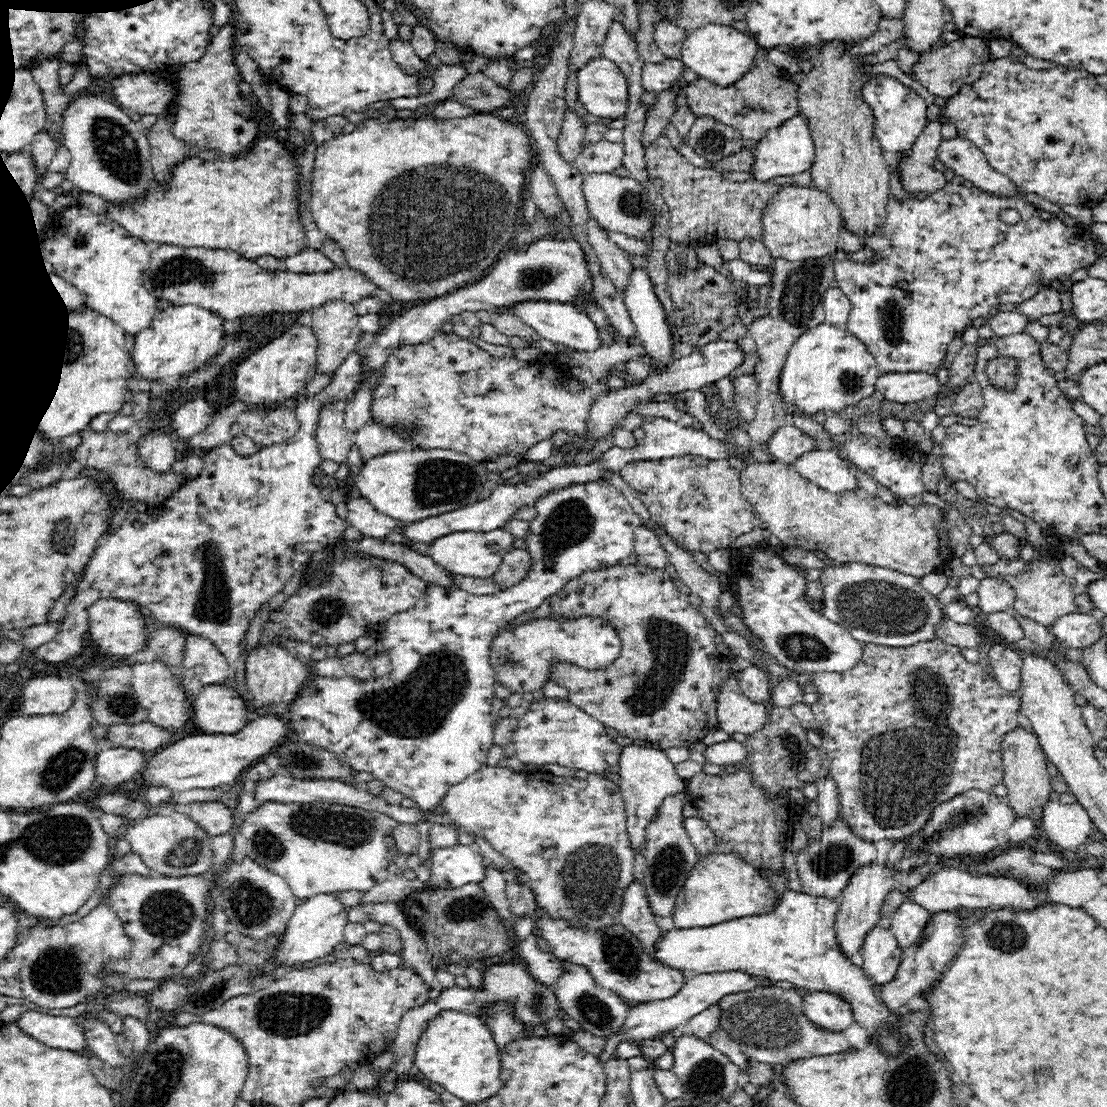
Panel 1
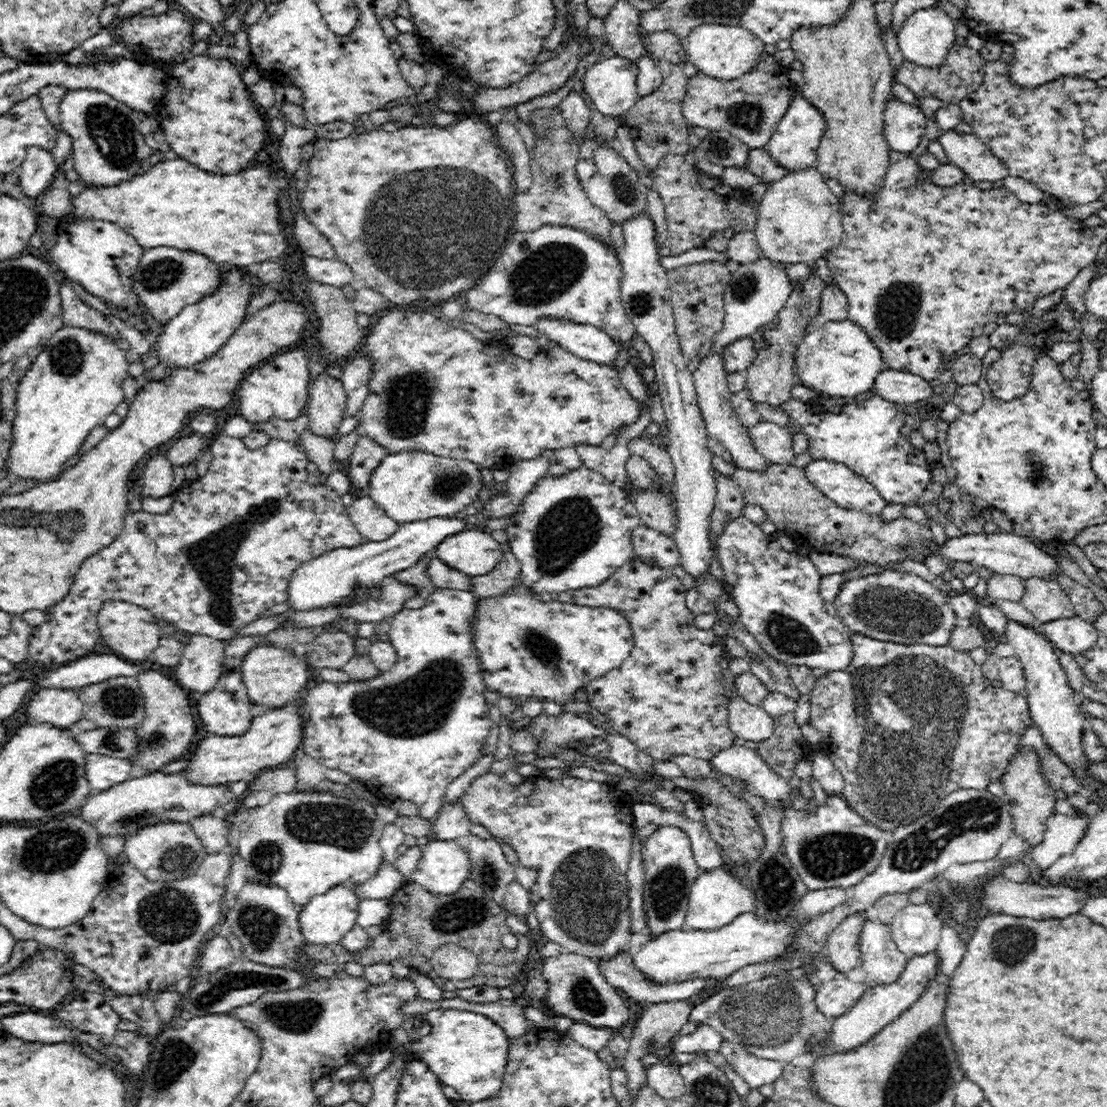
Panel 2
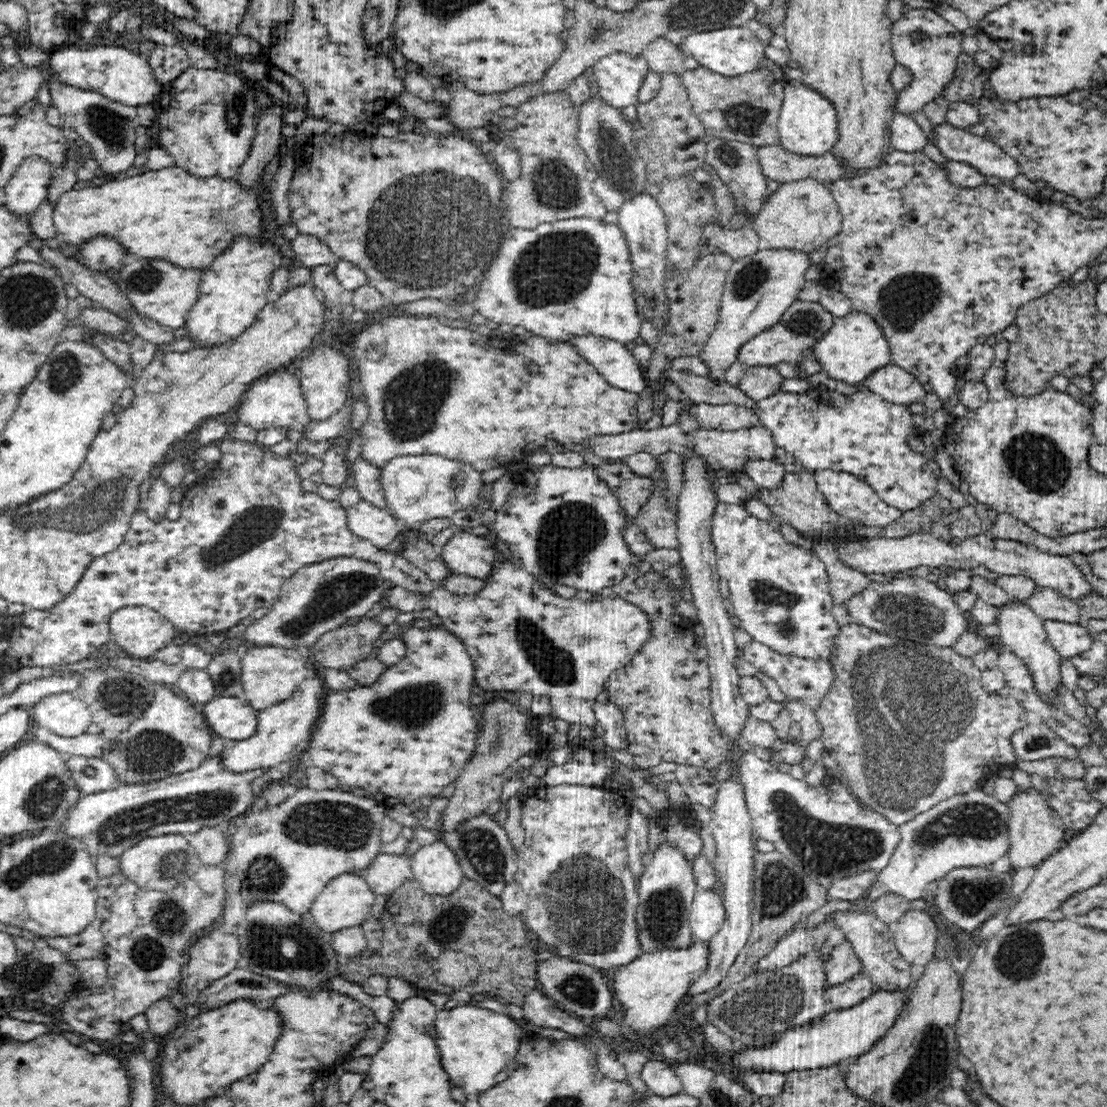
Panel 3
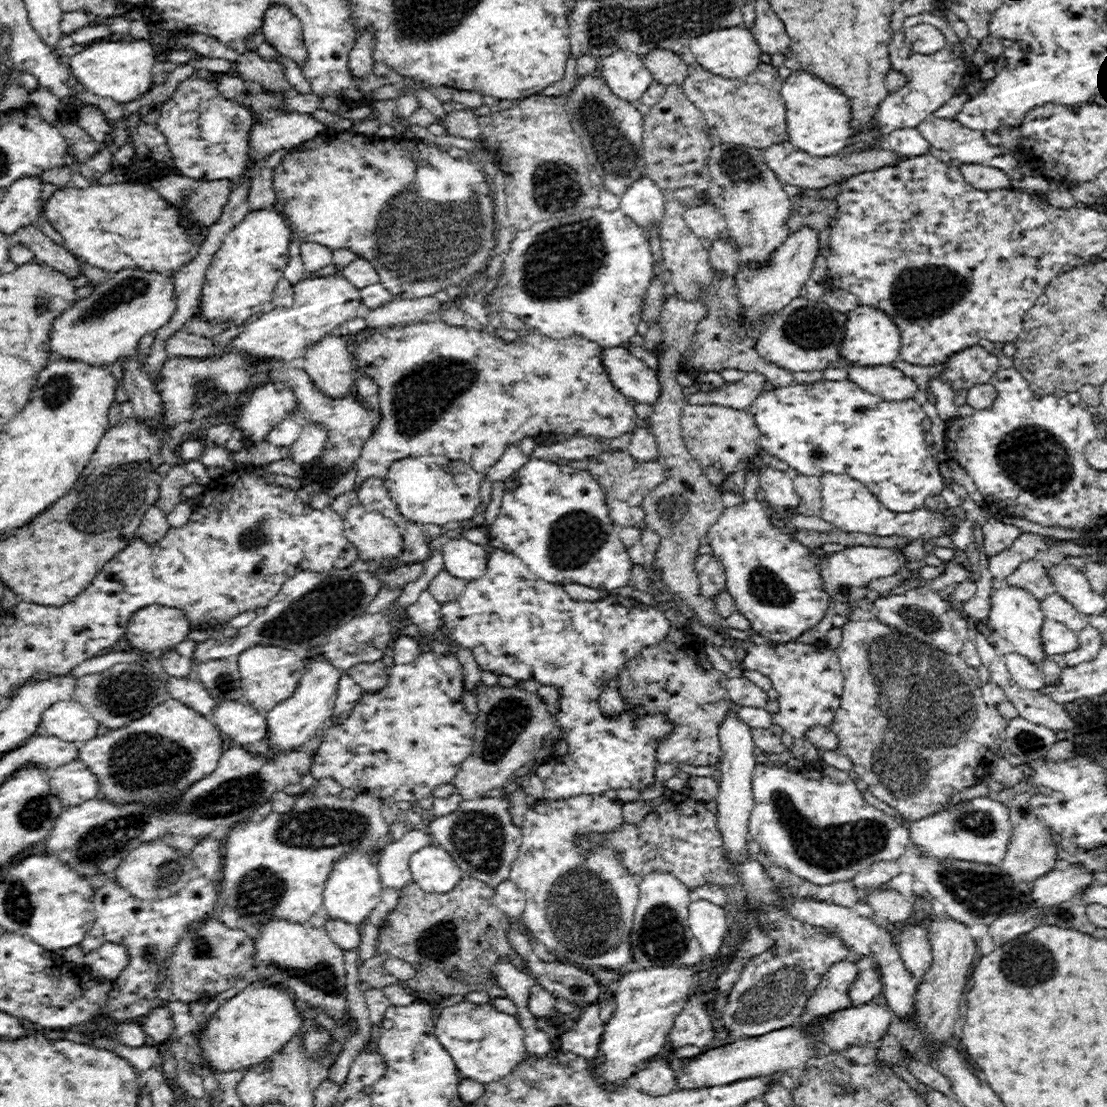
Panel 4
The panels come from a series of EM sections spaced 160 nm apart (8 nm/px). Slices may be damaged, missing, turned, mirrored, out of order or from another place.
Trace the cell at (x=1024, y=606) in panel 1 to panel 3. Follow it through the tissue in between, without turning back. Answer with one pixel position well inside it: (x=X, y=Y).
(x=1049, y=605)

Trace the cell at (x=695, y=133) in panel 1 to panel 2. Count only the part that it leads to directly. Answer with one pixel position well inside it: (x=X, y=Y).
(x=721, y=148)

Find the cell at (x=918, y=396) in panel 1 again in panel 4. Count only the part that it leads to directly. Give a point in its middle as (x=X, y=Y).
(x=888, y=382)

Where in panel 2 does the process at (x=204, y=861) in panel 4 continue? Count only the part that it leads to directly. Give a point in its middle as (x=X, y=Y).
(x=213, y=832)

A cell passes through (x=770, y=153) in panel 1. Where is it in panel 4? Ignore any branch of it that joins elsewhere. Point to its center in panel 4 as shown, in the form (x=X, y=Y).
(x=818, y=116)

